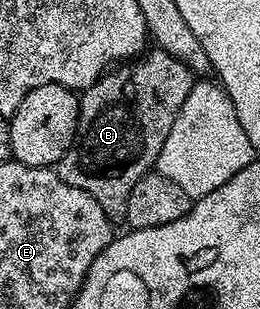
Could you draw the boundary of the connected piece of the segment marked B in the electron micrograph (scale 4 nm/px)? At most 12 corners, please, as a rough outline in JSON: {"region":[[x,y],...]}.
{"region":[[158,47],[79,97],[57,166],[122,222],[192,84]]}

